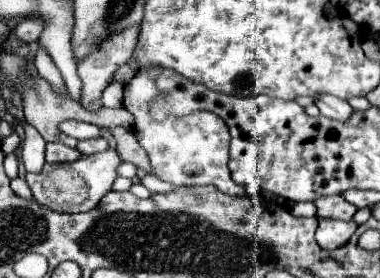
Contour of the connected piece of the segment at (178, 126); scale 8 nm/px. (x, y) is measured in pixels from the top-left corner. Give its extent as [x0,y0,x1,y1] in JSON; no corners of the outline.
[124,67,246,195]

